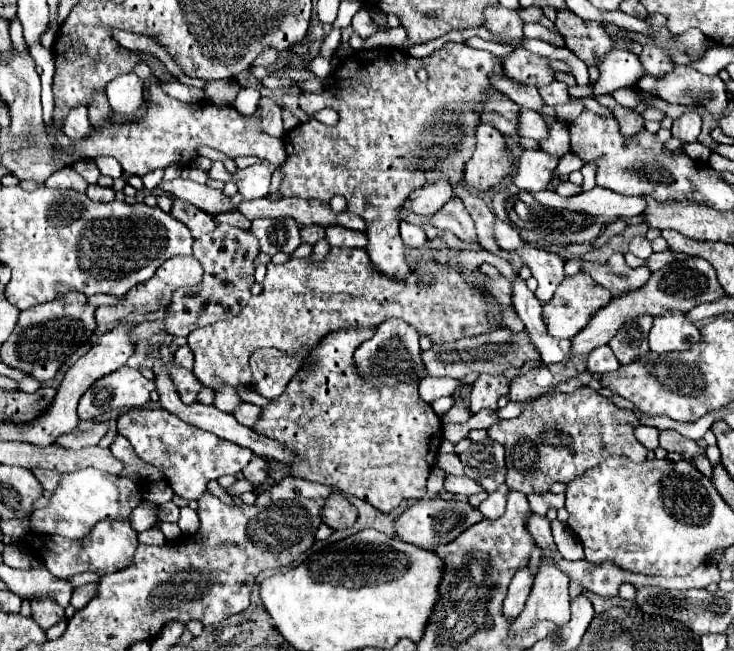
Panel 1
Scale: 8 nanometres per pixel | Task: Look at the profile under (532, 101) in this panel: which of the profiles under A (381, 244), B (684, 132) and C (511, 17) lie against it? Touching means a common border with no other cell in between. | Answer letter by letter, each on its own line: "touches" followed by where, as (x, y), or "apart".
A: touches (492, 82)
B: apart
C: apart

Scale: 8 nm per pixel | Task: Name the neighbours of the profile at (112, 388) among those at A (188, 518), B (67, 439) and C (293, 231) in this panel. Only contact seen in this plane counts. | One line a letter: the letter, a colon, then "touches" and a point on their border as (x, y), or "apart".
A: apart
B: touches (101, 417)
C: apart

